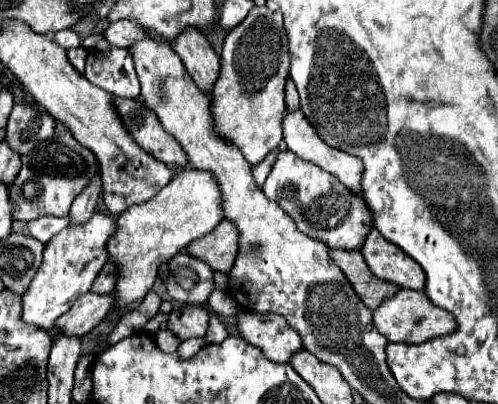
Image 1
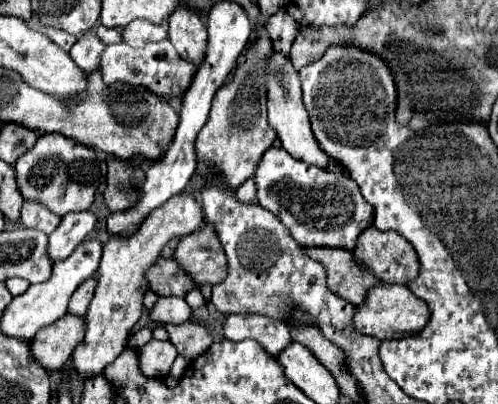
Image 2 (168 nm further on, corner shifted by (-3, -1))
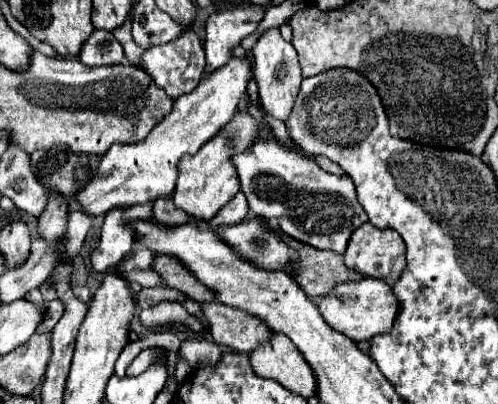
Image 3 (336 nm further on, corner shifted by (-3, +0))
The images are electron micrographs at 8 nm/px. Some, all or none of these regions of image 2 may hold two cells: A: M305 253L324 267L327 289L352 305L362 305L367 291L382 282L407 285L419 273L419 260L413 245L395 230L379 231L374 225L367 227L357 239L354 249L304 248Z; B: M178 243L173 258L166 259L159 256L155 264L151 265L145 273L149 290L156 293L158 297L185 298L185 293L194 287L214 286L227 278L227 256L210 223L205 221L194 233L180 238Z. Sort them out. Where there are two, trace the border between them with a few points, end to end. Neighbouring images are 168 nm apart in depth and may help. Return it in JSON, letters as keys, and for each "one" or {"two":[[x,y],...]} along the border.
{"A":{"two":[[352,250],[351,252],[355,260],[382,281]]},"B":{"two":[[173,258],[186,272],[196,286]]}}

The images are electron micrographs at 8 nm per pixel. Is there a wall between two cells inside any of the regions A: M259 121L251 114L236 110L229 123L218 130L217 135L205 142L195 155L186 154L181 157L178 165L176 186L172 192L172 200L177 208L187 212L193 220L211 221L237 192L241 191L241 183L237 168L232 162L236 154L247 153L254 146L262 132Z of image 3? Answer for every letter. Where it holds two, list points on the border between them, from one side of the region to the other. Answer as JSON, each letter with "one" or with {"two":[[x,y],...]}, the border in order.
{"A":"one"}

